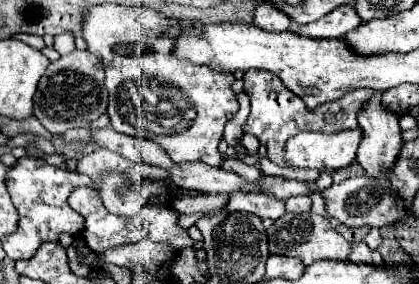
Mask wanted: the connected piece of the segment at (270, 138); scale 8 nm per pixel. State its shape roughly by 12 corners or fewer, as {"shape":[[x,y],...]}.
{"shape":[[267,71],[245,73],[251,113],[243,125],[287,167],[297,133],[357,127],[369,89],[313,111]]}

